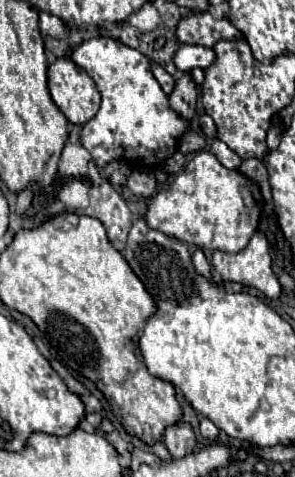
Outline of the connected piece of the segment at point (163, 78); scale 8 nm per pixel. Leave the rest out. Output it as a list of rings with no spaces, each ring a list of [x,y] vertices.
[[[151,62],[151,70],[153,70],[153,76],[157,78],[157,82],[161,84],[161,88],[163,88],[163,92],[165,94],[171,94],[171,90],[173,90],[173,78],[171,78],[171,74],[167,74],[159,64],[155,64],[155,62]]]

